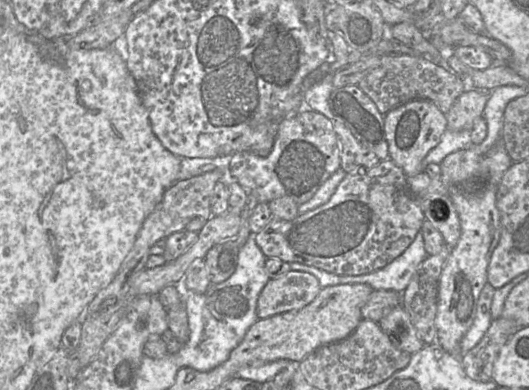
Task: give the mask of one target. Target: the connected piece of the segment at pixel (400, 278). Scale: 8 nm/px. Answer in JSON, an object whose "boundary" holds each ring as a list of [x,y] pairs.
{"boundary":[[[419,231],[413,242],[400,256],[379,270],[361,275],[338,275],[325,270],[321,271],[331,276],[335,285],[364,283],[371,286],[373,290],[403,293],[427,256],[423,234]]]}

